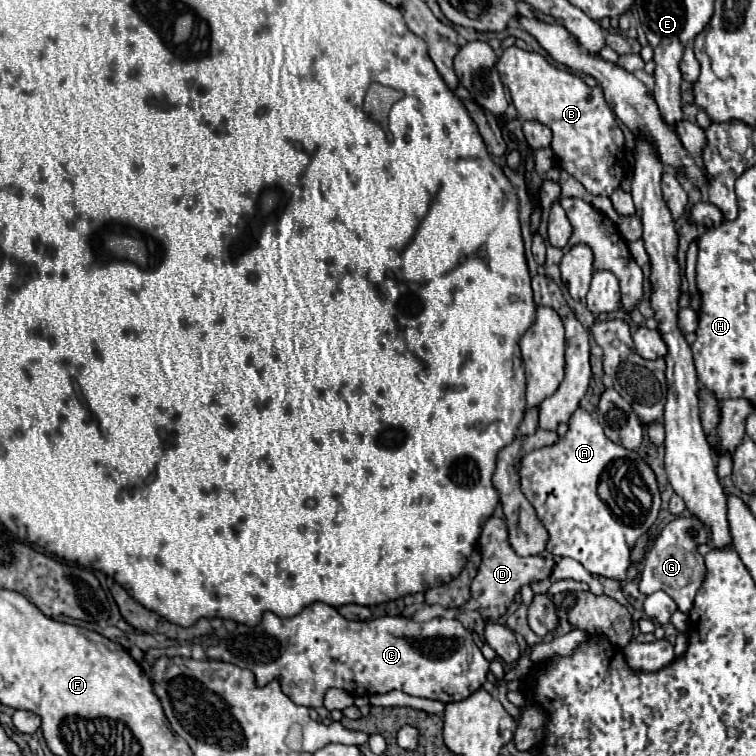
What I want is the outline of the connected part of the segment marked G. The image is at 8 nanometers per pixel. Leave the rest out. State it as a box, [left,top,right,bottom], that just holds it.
[640,515,712,613]

